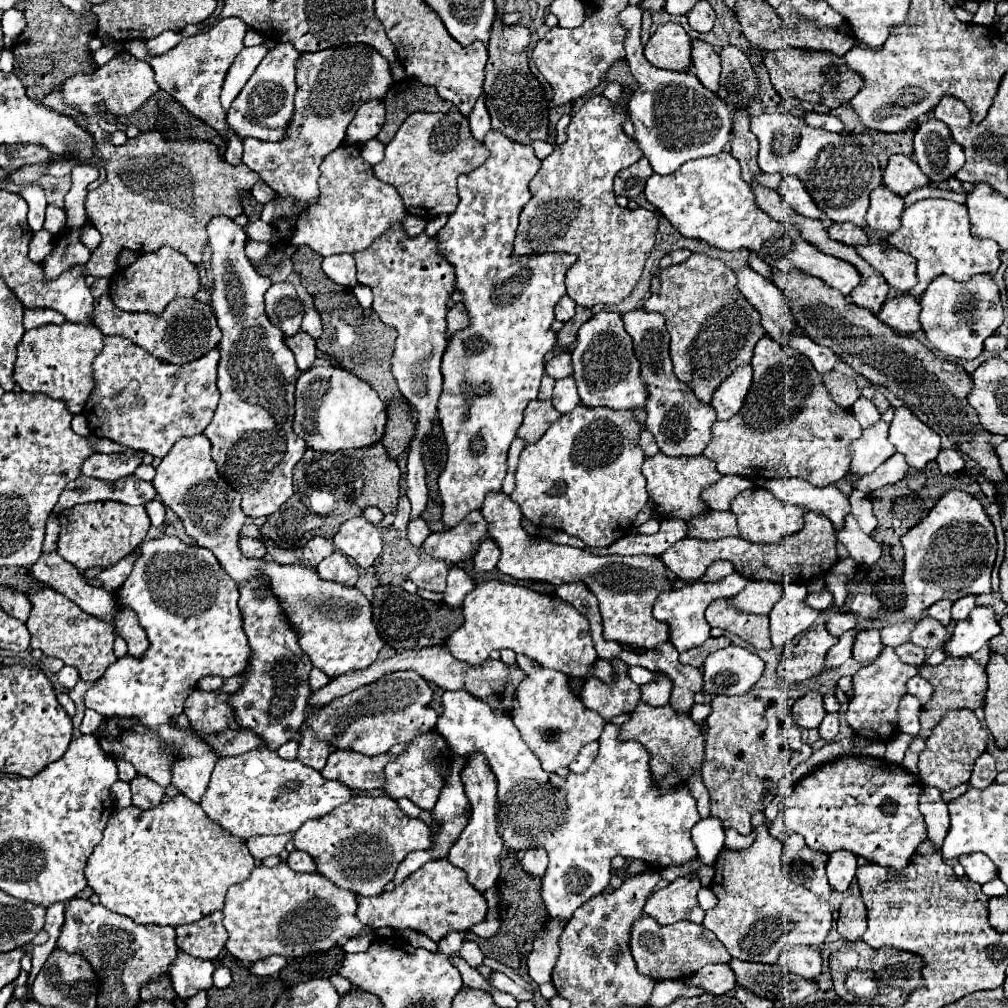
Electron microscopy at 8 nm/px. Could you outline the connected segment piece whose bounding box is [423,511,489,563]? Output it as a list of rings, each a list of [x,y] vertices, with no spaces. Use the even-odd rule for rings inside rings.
[[[471,511],[459,525],[445,533],[431,533],[423,543],[423,551],[447,563],[457,563],[477,553],[479,541],[487,535],[489,523],[481,511]]]

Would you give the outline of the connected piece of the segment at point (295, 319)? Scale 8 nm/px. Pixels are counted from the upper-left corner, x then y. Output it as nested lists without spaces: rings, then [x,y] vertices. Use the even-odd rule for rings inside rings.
[[[289,281],[273,283],[267,289],[265,311],[269,321],[275,327],[279,327],[285,337],[293,337],[299,331],[299,325],[303,319],[303,303]]]

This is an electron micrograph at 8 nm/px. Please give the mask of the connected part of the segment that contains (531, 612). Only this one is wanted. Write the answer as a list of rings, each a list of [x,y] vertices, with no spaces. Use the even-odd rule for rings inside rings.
[[[493,579],[479,583],[475,591],[465,597],[463,613],[465,623],[447,641],[451,653],[459,661],[479,665],[493,649],[513,649],[569,677],[593,677],[593,665],[599,657],[593,647],[589,621],[557,595],[543,595],[519,583],[501,583]]]

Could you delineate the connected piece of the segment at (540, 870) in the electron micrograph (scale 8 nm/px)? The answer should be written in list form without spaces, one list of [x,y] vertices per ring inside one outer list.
[[[529,849],[525,853],[525,857],[521,859],[521,867],[525,873],[533,875],[533,877],[543,877],[545,869],[547,869],[547,853],[545,849]]]

